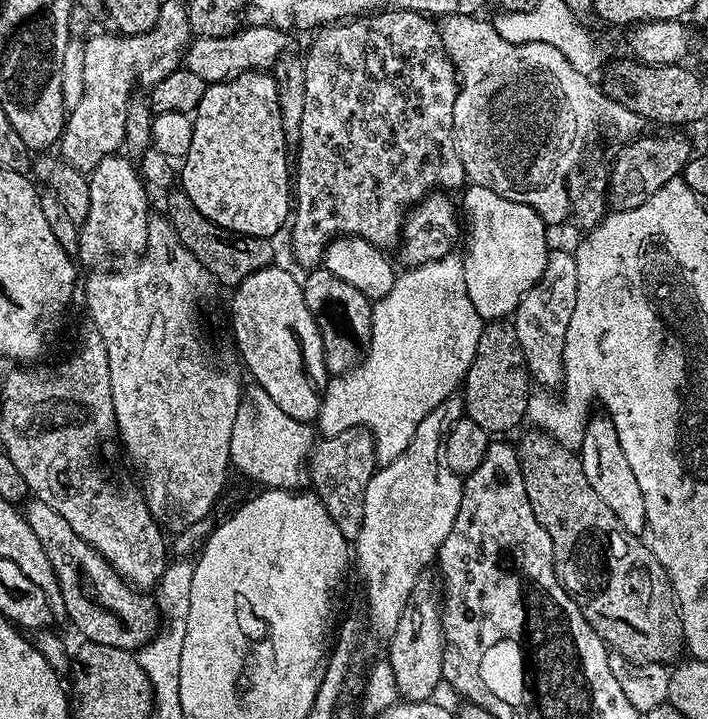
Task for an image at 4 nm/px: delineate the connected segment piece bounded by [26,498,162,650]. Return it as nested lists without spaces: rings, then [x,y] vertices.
[[[35,498],[26,504],[26,517],[30,530],[38,534],[38,542],[46,550],[46,558],[50,558],[50,566],[54,566],[54,574],[58,578],[58,586],[62,594],[62,602],[66,606],[67,621],[84,635],[83,639],[90,644],[102,646],[118,646],[129,650],[139,650],[156,635],[162,624],[162,613],[157,601],[151,595],[137,590],[119,576],[112,565],[94,550],[74,530],[70,530],[70,522],[58,514],[46,502]]]

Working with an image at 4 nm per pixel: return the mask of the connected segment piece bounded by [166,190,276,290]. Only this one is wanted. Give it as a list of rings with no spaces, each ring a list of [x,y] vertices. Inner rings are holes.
[[[182,190],[169,191],[167,196],[166,219],[180,239],[180,244],[190,255],[196,257],[217,285],[225,284],[228,290],[234,290],[250,274],[269,267],[275,261],[272,259],[276,256],[276,248],[269,237],[242,236],[210,222],[210,218],[206,218]]]

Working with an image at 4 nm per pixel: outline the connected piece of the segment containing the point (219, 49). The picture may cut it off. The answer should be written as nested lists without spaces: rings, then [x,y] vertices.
[[[270,26],[241,27],[231,36],[202,36],[193,39],[186,53],[186,67],[208,84],[231,80],[241,72],[271,69],[281,55],[289,51],[289,33]]]

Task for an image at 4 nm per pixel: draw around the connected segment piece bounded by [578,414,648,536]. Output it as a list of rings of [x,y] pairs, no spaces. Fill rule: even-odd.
[[[606,414],[599,415],[593,415],[589,419],[578,449],[582,470],[586,470],[590,487],[597,492],[598,498],[602,498],[602,502],[606,502],[614,518],[618,518],[622,530],[626,530],[631,536],[640,536],[648,527],[646,498],[642,498],[642,486],[638,486],[638,478],[634,478],[634,466],[630,458],[626,458],[622,442],[618,442],[618,430],[614,422]]]

